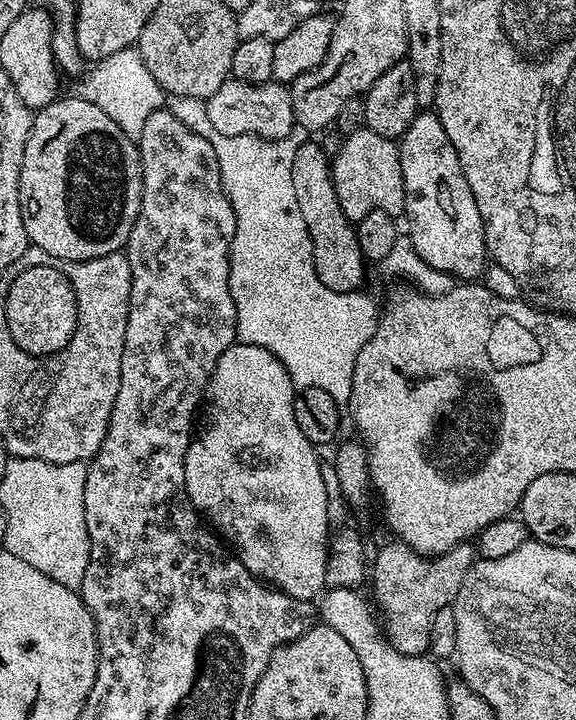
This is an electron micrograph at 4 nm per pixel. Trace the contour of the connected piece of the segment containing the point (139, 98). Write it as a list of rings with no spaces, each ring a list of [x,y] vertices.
[[[139,47],[123,48],[118,54],[110,54],[106,59],[93,63],[82,78],[75,81],[74,94],[79,100],[90,102],[103,110],[126,135],[139,138],[142,126],[158,109],[165,107],[166,93],[154,82],[154,74],[146,68]]]

